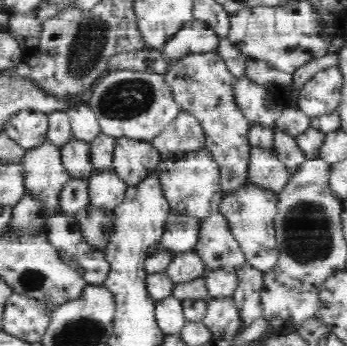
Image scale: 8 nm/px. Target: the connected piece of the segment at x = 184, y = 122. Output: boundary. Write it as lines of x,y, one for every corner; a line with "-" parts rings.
183,109
165,127
161,135
151,142
158,149
162,161
172,160
178,155
195,154
195,151
203,151
207,147
205,128
201,125
201,121

